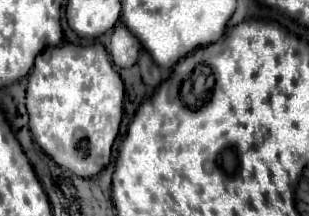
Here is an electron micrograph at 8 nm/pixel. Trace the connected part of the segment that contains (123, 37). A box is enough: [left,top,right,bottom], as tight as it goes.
[112,21,140,67]

